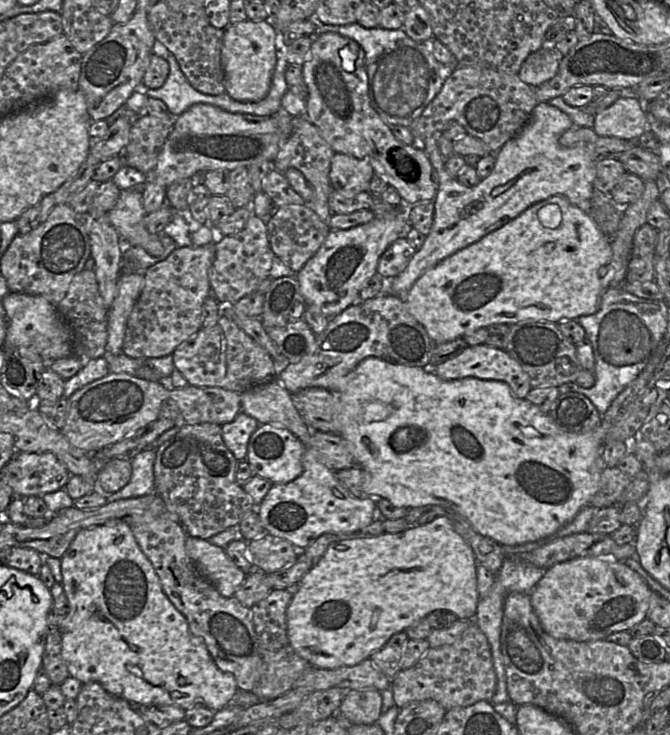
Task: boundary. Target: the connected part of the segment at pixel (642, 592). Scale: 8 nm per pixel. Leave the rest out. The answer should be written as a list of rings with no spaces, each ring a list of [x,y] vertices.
[[[580,557],[549,567],[530,593],[543,630],[557,639],[579,642],[628,631],[647,618],[653,590],[635,571],[614,558]]]

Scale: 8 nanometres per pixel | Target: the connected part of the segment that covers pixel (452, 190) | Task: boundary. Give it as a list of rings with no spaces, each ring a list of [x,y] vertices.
[[[539,102],[534,108],[531,118],[520,132],[505,143],[495,153],[495,164],[491,173],[474,186],[460,184],[446,171],[445,158],[437,146],[437,135],[418,141],[422,145],[434,172],[437,175],[437,191],[434,198],[433,225],[420,249],[416,250],[406,268],[390,279],[390,294],[405,297],[416,279],[429,268],[466,246],[480,240],[486,234],[498,229],[516,218],[530,206],[551,196],[565,197],[575,206],[585,206],[591,200],[595,189],[597,160],[589,154],[587,143],[579,142],[572,147],[563,147],[559,143],[561,135],[574,126],[572,119],[559,108],[548,102]]]

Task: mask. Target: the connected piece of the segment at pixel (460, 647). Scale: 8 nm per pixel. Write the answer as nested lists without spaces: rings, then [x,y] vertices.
[[[473,621],[462,636],[451,645],[429,647],[410,668],[401,670],[391,683],[393,699],[400,709],[422,700],[435,700],[447,711],[467,707],[478,701],[491,701],[497,685],[491,648],[487,637]]]

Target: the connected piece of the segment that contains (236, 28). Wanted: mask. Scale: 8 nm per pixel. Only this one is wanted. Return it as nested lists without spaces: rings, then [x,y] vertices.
[[[246,19],[229,25],[225,29],[221,51],[224,84],[228,95],[240,102],[258,102],[264,99],[270,89],[278,46],[278,30],[271,20]]]

